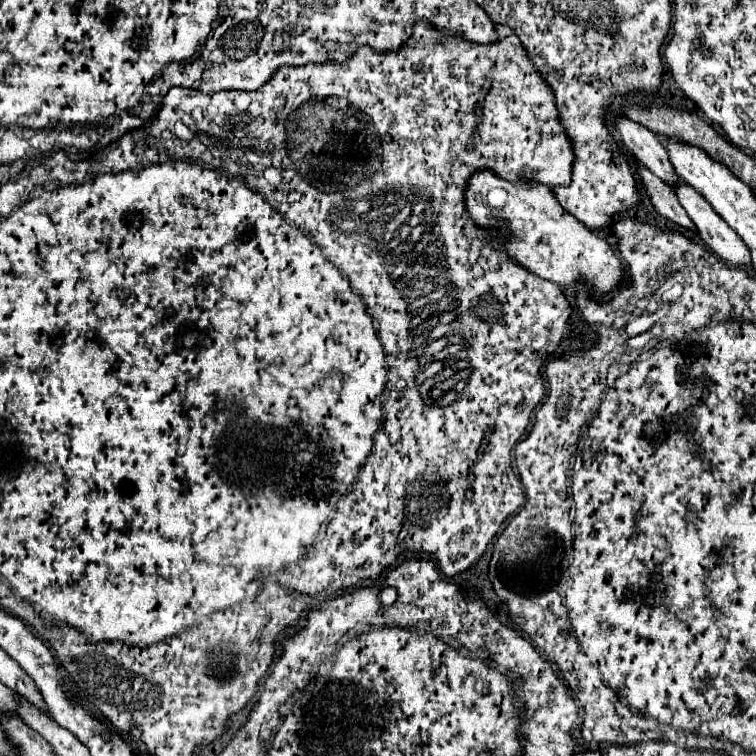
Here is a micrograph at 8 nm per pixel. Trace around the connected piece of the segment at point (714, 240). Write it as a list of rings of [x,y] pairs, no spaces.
[[[683,181],[679,187],[675,187],[675,193],[691,221],[697,225],[701,239],[717,257],[725,259],[733,267],[751,265],[751,255],[743,239],[739,239],[735,231],[731,231],[731,227],[711,209],[711,205],[703,197],[699,197],[699,193],[693,191],[693,187]]]

